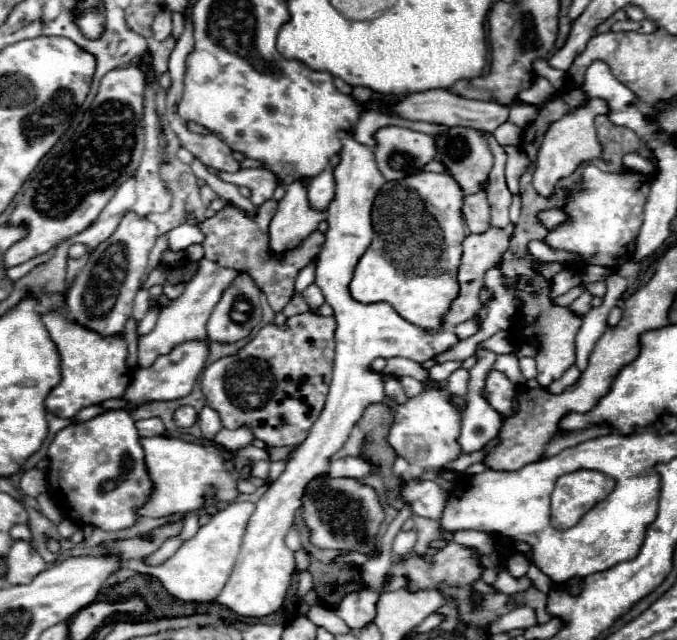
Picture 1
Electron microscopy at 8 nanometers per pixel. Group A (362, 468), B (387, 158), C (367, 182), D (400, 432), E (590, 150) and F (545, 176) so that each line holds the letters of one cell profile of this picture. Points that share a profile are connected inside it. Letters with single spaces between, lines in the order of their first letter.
A
B
C
D
E F

